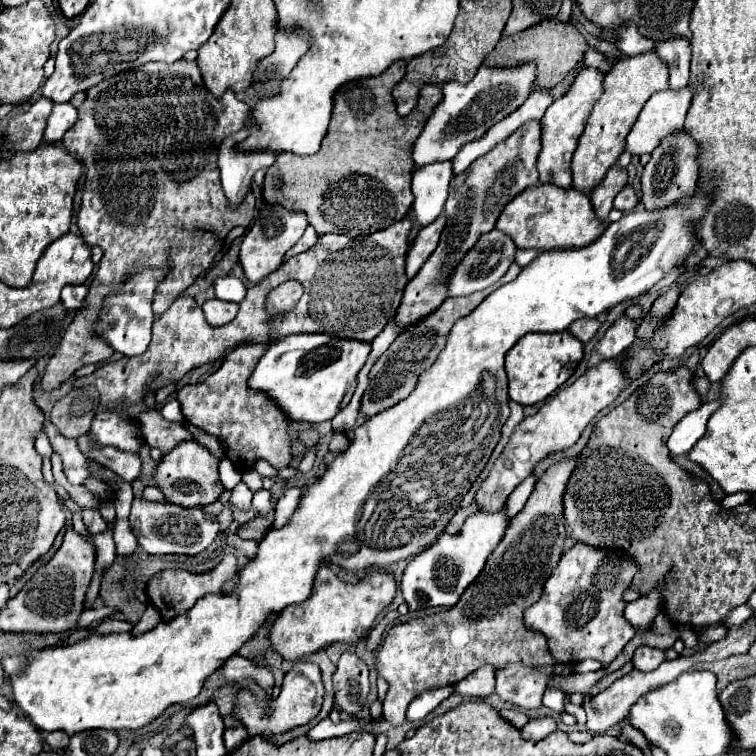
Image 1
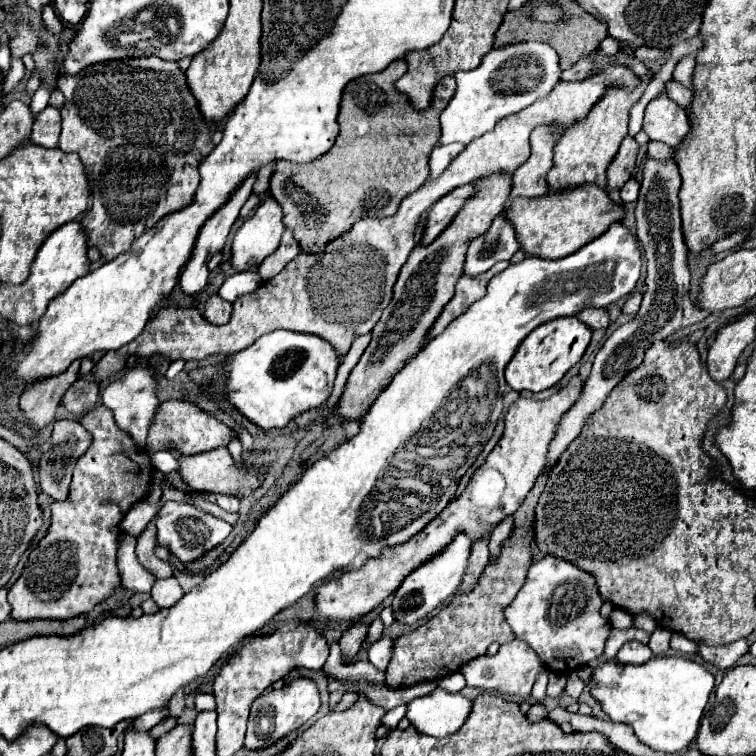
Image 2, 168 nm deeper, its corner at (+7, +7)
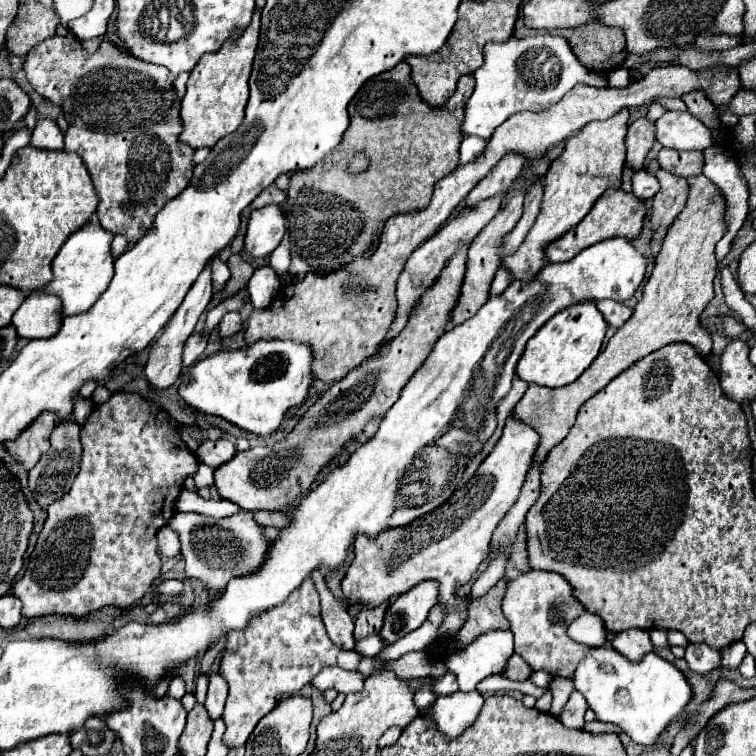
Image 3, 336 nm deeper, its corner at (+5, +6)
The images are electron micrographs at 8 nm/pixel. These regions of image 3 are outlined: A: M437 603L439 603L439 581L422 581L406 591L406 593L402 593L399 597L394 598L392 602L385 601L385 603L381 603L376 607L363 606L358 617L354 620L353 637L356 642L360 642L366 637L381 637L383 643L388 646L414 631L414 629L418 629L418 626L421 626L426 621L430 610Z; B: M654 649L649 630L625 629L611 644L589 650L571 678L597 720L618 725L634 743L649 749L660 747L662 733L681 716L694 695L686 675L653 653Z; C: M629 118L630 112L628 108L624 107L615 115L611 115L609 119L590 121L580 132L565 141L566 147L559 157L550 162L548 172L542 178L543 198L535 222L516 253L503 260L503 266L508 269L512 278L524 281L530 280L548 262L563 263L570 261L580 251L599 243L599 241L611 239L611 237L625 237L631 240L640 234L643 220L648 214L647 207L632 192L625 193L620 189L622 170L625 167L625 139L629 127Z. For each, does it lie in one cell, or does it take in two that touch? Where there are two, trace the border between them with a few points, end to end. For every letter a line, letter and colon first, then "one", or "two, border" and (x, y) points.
A: two, border (390, 601), (383, 616), (382, 626), (378, 631), (379, 636)
B: two, border (610, 645), (632, 662), (637, 662), (648, 652), (652, 652)
C: two, border (619, 189), (608, 188), (573, 227), (554, 239), (544, 249), (544, 255), (549, 261)

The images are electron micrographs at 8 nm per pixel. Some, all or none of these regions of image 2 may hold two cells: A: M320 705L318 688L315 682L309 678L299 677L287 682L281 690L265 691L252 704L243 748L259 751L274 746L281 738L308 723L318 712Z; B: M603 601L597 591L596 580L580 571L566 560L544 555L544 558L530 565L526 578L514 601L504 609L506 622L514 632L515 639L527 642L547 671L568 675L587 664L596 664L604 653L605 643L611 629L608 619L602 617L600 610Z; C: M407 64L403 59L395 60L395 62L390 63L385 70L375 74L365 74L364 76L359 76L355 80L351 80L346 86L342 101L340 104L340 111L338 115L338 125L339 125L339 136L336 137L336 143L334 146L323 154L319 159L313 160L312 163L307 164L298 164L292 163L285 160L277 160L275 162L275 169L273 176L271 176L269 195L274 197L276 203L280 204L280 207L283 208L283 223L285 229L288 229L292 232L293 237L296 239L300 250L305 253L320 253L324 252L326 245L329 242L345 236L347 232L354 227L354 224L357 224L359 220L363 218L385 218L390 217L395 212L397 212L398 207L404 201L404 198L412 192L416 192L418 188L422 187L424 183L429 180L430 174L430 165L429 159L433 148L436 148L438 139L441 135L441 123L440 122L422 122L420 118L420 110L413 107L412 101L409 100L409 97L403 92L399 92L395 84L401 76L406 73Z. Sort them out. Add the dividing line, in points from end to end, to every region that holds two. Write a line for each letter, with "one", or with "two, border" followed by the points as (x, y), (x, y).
A: one
B: one
C: one

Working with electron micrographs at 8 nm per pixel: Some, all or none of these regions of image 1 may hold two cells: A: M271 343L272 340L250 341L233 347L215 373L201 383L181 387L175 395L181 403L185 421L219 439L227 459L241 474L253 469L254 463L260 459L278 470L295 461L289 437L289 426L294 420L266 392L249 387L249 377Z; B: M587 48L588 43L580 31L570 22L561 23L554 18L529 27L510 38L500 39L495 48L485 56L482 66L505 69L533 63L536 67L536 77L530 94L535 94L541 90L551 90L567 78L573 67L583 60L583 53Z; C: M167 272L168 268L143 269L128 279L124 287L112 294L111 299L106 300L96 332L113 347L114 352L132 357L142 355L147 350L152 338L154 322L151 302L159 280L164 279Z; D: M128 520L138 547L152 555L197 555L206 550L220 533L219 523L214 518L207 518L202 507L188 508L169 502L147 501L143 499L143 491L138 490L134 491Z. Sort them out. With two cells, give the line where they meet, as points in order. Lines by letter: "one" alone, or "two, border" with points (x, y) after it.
A: one
B: one
C: one
D: one

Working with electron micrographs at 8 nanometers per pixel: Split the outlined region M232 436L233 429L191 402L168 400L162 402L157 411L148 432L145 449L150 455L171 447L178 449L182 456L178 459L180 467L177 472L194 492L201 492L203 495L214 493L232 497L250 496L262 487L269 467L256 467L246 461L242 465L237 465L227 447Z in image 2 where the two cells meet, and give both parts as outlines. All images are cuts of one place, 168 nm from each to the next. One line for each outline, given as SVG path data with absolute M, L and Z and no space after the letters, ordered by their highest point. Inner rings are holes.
M168 400L162 402L157 411L156 418L148 432L145 449L151 455L159 450L166 451L175 447L182 455L195 456L195 454L202 454L216 448L227 447L232 436L234 436L233 429L207 412L203 412L191 402Z
M228 447L216 448L195 456L182 455L179 460L178 474L190 486L194 492L201 492L203 495L216 494L226 496L250 496L255 494L263 484L265 474L269 467L256 467L251 462L244 461L237 465Z

